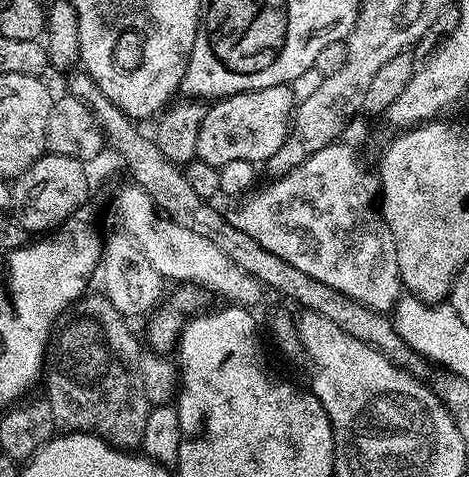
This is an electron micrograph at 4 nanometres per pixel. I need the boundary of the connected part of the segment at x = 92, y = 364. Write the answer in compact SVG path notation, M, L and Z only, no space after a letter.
M91 291L78 297L53 323L47 340L47 352L43 354L42 376L45 381L47 377L45 399L60 430L91 433L117 449L135 451L143 443L149 406L145 399L145 387L141 387L141 359L145 353L139 350L139 341L127 325L130 325L128 318L119 313L102 292Z

